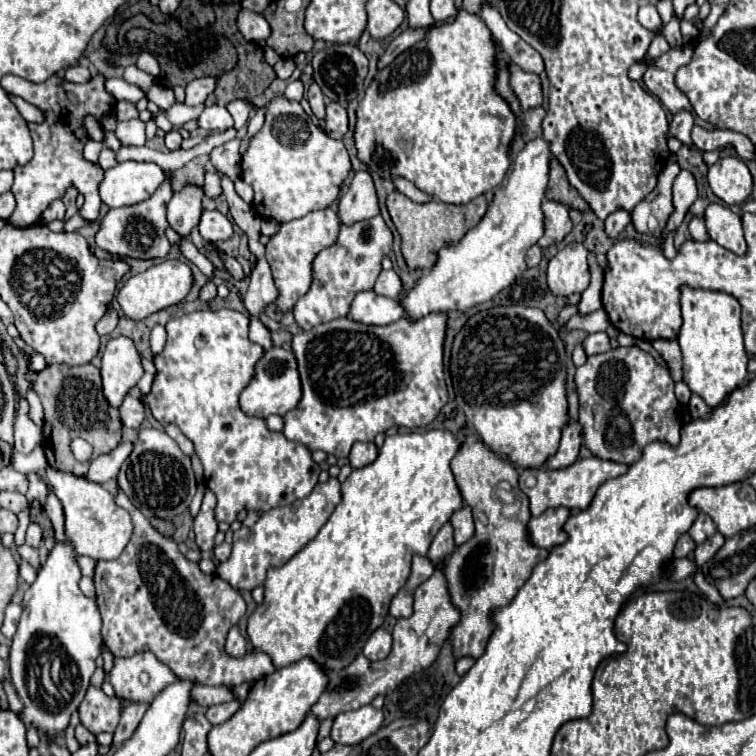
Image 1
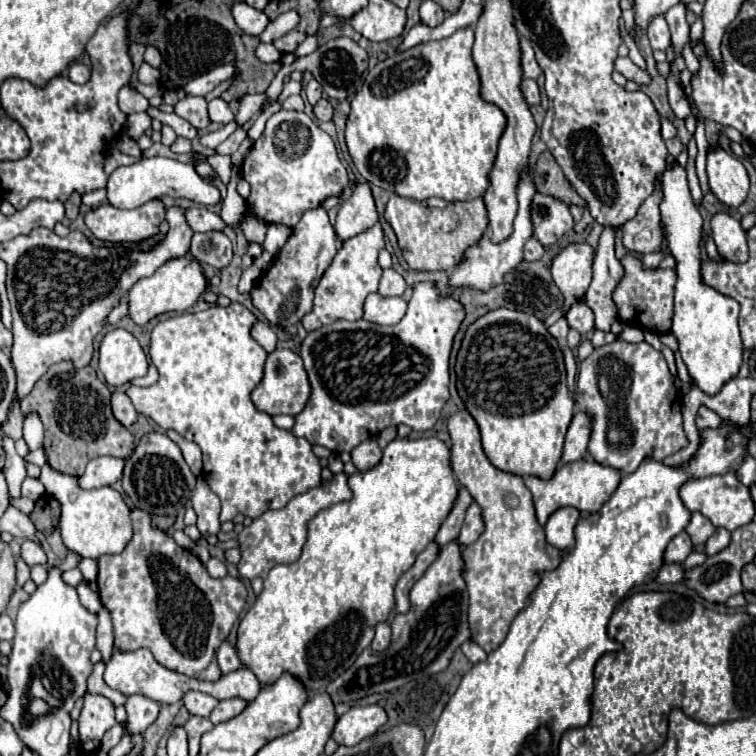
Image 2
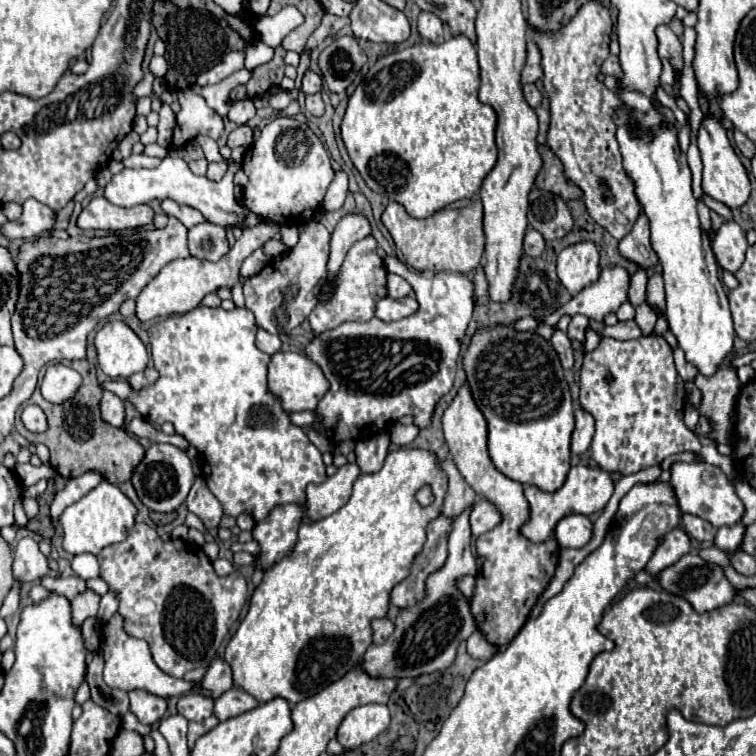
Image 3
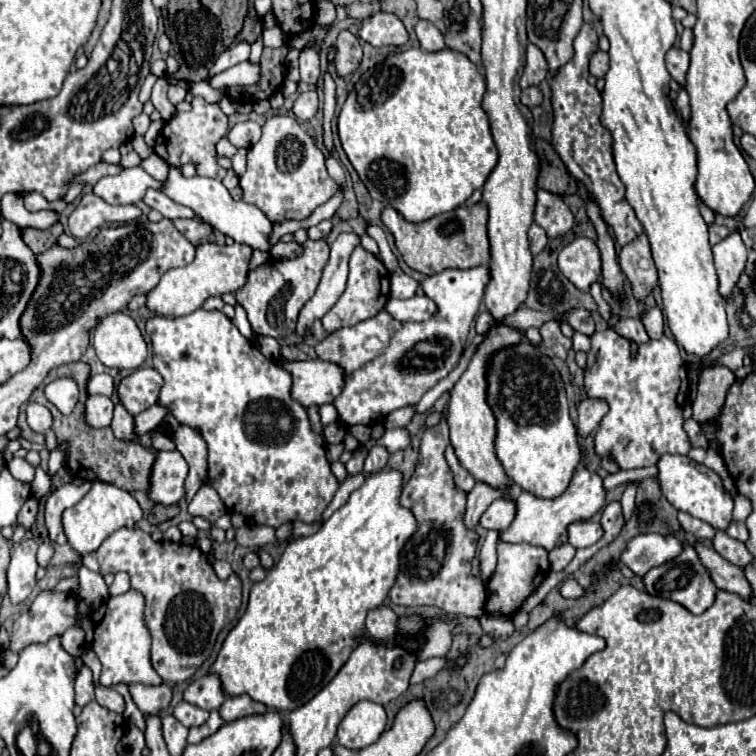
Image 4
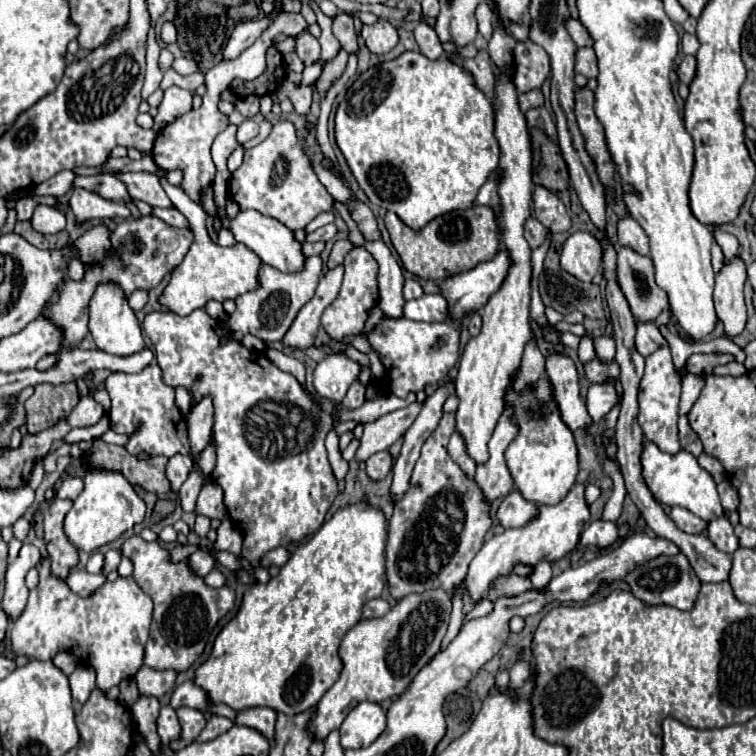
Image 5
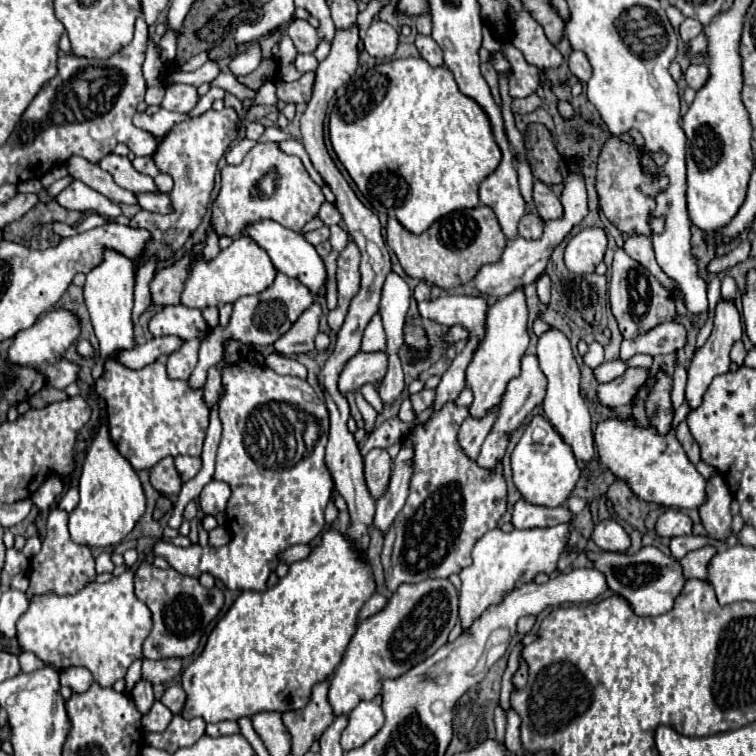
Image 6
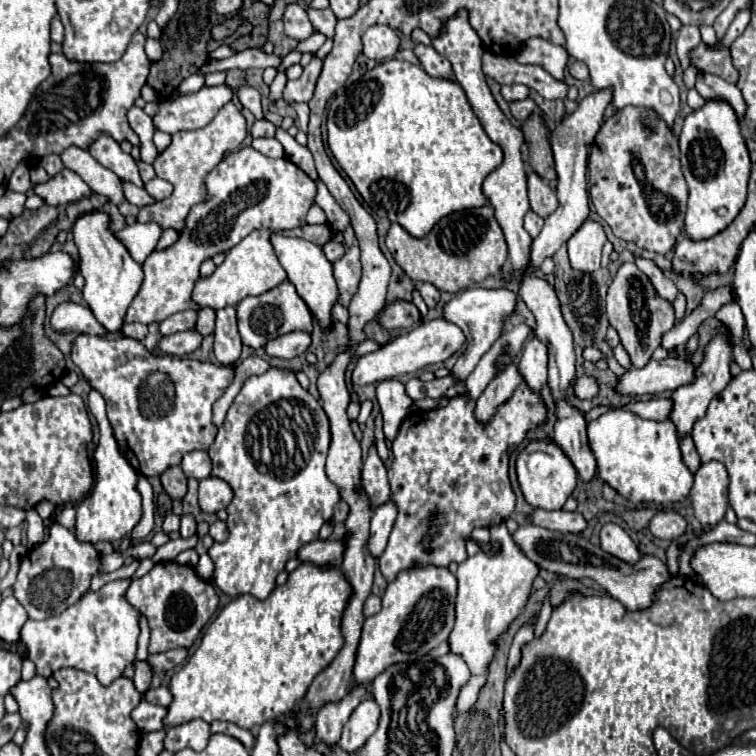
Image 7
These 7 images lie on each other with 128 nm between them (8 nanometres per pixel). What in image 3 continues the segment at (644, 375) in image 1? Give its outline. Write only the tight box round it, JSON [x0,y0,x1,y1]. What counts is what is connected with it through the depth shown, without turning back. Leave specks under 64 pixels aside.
[580,336,734,476]

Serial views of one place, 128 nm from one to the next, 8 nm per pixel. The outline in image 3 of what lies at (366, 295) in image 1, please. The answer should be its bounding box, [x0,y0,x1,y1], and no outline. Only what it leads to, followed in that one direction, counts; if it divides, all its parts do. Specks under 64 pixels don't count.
[376,296,416,322]

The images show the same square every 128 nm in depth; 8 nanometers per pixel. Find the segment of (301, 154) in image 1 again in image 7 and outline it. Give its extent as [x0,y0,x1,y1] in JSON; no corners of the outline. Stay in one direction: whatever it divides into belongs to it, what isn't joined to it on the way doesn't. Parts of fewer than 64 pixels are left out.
[126,146,316,322]

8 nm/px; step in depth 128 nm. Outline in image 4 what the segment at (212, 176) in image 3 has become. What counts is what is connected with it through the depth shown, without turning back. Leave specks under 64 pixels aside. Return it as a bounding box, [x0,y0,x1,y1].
[154,98,228,180]

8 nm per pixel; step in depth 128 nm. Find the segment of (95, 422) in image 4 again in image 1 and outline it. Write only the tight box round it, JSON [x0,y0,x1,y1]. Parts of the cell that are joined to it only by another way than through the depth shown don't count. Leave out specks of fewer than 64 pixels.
[120,394,146,428]

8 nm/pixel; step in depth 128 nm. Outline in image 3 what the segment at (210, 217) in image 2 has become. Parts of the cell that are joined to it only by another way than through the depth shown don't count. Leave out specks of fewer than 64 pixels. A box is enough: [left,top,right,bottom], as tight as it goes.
[162,200,206,228]

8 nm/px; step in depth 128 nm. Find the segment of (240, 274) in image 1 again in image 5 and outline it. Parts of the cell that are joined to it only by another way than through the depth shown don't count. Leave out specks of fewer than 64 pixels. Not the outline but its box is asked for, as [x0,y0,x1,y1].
[154,208,188,228]

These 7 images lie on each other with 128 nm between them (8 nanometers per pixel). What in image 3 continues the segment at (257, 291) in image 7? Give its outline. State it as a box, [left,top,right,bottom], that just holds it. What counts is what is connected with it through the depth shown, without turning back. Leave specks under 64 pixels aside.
[122,154,278,322]

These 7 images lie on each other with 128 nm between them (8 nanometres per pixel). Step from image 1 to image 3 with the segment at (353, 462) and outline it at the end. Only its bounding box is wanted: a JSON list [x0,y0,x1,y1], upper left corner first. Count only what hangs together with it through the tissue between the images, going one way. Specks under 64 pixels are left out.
[354,432,390,472]

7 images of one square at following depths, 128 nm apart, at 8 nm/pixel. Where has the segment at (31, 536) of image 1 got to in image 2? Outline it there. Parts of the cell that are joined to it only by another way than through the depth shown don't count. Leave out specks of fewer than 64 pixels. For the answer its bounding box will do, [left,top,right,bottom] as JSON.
[20,540,46,566]

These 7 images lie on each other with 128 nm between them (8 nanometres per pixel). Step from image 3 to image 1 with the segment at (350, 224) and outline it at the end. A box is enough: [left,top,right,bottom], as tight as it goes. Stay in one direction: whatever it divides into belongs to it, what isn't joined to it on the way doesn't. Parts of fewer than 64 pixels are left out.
[338,172,378,224]

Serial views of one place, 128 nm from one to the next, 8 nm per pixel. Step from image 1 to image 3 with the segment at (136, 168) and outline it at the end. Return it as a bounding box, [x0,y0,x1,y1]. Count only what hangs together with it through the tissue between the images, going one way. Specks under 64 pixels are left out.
[104,156,250,228]

